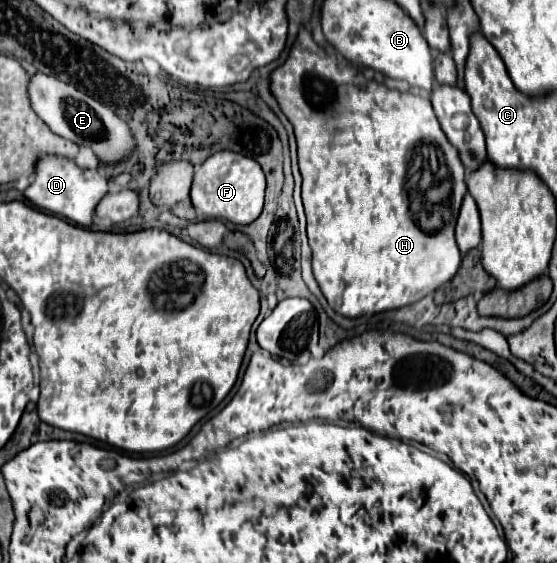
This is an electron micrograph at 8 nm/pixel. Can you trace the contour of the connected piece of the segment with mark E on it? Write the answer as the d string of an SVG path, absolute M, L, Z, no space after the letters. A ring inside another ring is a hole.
M37 72L31 76L27 92L29 92L31 108L39 114L39 118L53 132L57 132L59 136L63 136L75 144L89 146L97 154L99 160L113 164L113 162L127 158L127 154L131 154L135 142L131 138L127 124L123 120L119 120L119 116L115 116L109 108L99 104L95 98L75 90L75 86L61 82L55 76L47 76L47 74Z

